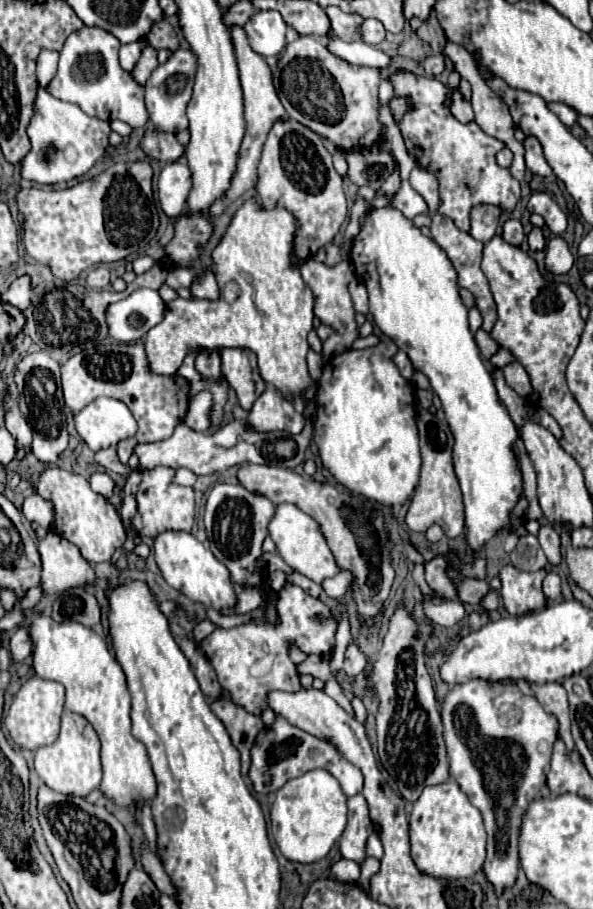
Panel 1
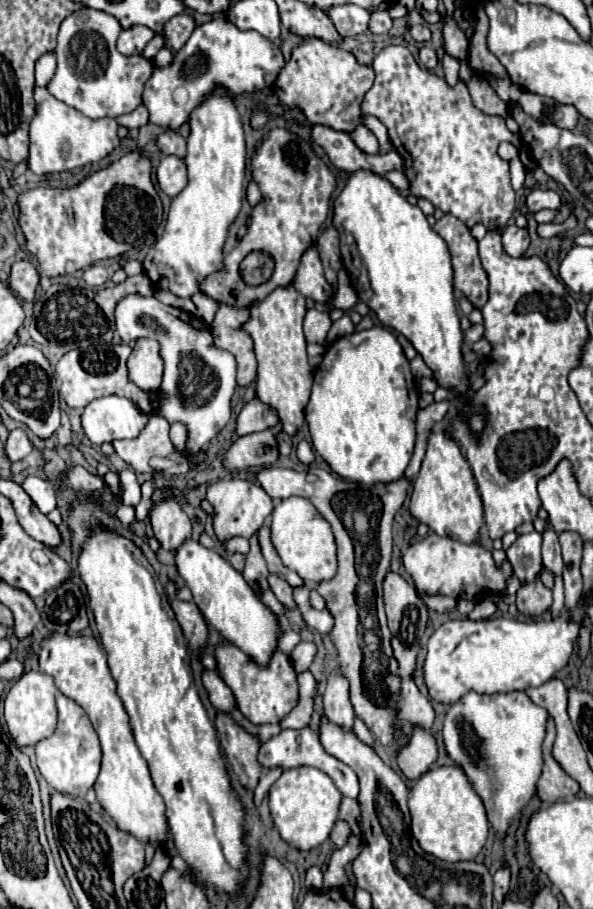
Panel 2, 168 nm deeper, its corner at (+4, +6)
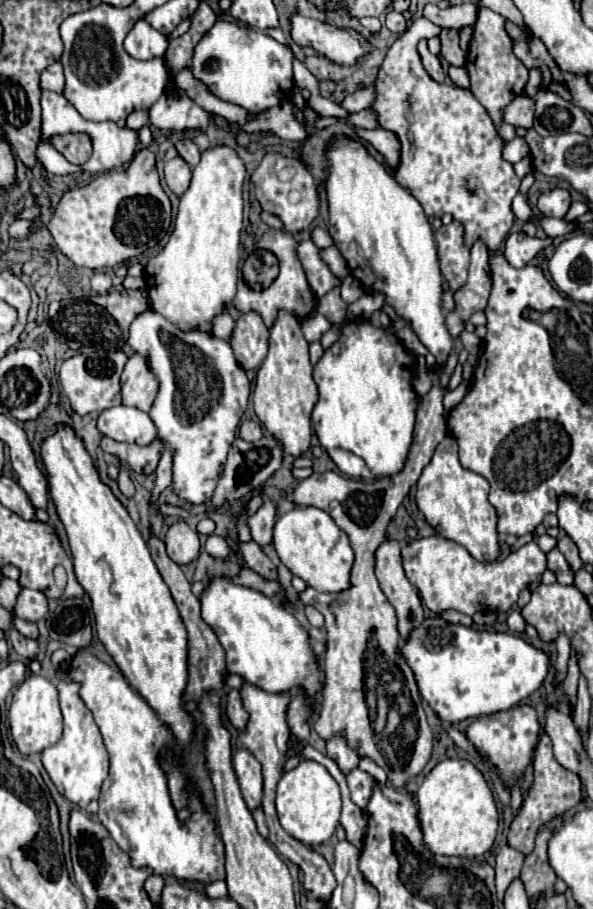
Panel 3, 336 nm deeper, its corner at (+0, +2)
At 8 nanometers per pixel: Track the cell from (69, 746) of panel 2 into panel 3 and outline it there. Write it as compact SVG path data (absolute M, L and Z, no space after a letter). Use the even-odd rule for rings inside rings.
M57 680L61 712L63 712L63 736L57 744L41 752L41 760L49 778L57 786L59 794L63 794L69 802L77 804L79 808L85 808L91 800L99 798L101 784L107 778L107 770L109 770L109 756L107 756L107 748L103 744L99 728L89 708L79 696L79 688L81 688L79 682Z

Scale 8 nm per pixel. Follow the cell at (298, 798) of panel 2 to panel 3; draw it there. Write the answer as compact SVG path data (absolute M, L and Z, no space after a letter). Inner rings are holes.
M301 760L297 768L285 772L277 784L277 814L281 826L299 842L307 846L317 846L327 842L341 814L341 794L333 776L325 770L325 766L313 760Z

